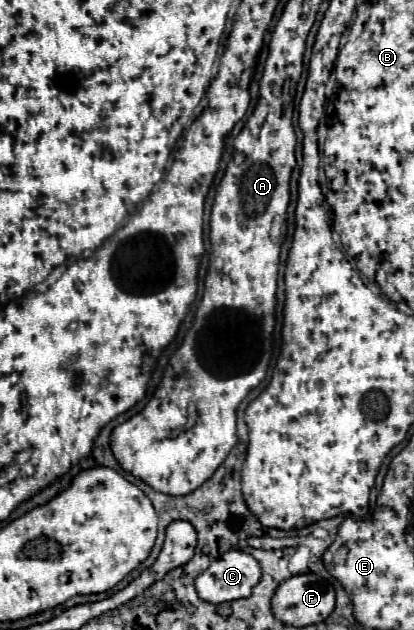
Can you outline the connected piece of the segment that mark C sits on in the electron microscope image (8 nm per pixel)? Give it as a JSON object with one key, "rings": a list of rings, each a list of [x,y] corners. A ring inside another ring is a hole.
{"rings":[[[232,550],[220,556],[204,570],[194,586],[202,600],[222,604],[228,600],[246,598],[260,580],[260,564],[246,552]]]}

